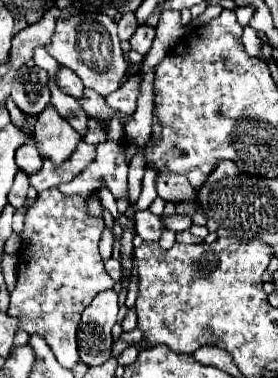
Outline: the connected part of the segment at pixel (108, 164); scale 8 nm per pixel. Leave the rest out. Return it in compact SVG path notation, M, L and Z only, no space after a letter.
M106 141L96 145L96 159L72 183L58 185L58 189L66 195L92 195L96 189L108 187L116 199L130 199L126 179L128 165L124 147L116 141Z

